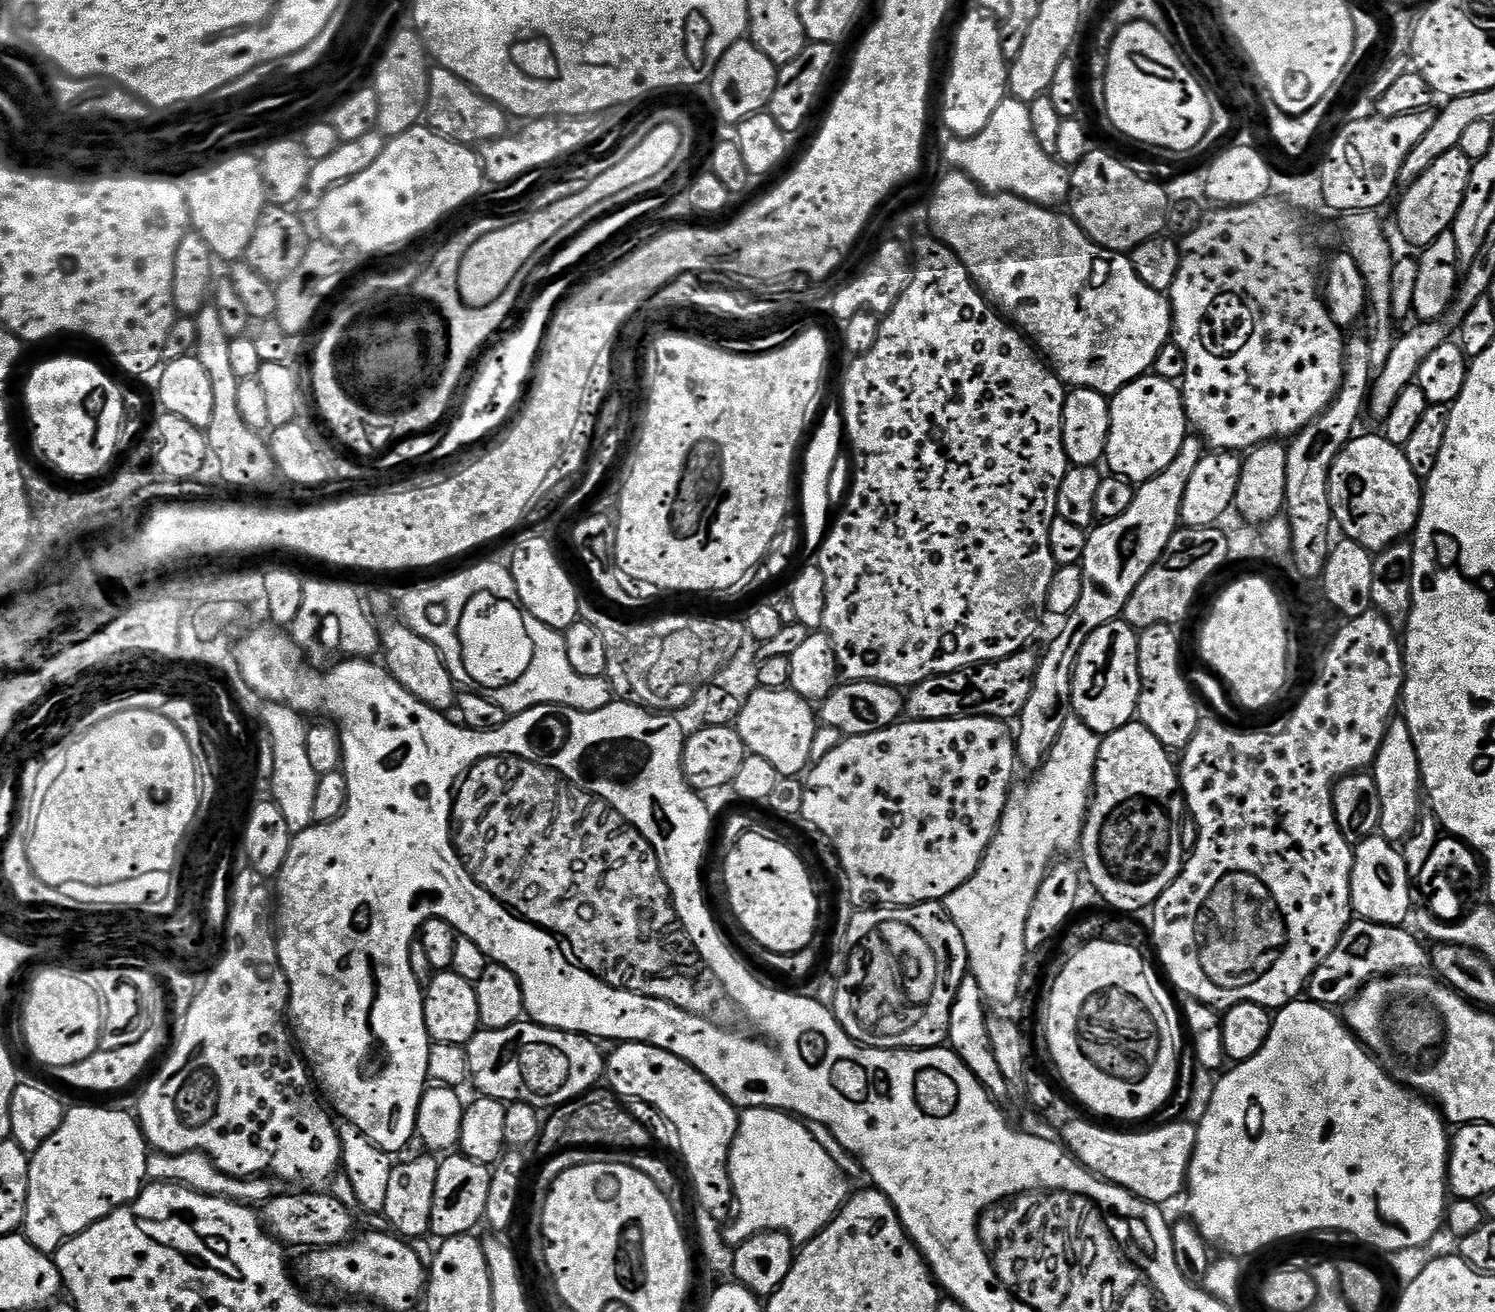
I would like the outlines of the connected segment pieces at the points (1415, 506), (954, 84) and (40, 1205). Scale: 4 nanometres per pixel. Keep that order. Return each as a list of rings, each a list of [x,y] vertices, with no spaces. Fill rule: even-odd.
[[[1383,434],[1376,436],[1353,435],[1352,441],[1343,448],[1330,470],[1330,506],[1335,527],[1340,528],[1347,539],[1358,542],[1375,554],[1391,544],[1399,544],[1411,537],[1420,520],[1420,501],[1422,499],[1422,480],[1414,474],[1410,462],[1406,462],[1403,448],[1394,446]]]
[[[995,19],[964,20],[956,32],[956,49],[952,52],[952,69],[944,88],[944,124],[953,137],[969,137],[985,130],[998,104],[1009,95],[1009,61],[1002,54],[1002,28]]]
[[[69,1107],[64,1114],[62,1126],[58,1126],[58,1130],[54,1130],[54,1134],[50,1134],[50,1138],[46,1138],[46,1142],[37,1152],[31,1153],[28,1162],[28,1197],[26,1198],[26,1218],[22,1225],[22,1234],[30,1243],[40,1252],[54,1254],[60,1249],[66,1241],[74,1238],[78,1234],[82,1234],[82,1230],[86,1230],[90,1226],[94,1226],[94,1222],[98,1222],[102,1218],[106,1218],[114,1210],[118,1210],[123,1204],[129,1204],[130,1201],[136,1200],[138,1194],[144,1188],[148,1180],[148,1158],[150,1155],[150,1145],[144,1138],[144,1131],[140,1128],[140,1121],[135,1115],[132,1116],[128,1112],[119,1112],[116,1108],[72,1108]]]

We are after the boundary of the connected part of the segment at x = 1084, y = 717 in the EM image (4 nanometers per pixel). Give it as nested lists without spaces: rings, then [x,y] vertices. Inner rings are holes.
[[[1121,618],[1106,626],[1098,626],[1098,630],[1094,630],[1090,638],[1086,638],[1086,646],[1082,646],[1082,654],[1078,654],[1076,673],[1072,675],[1072,712],[1101,738],[1109,736],[1111,732],[1122,726],[1133,723],[1137,715],[1140,707],[1139,645],[1140,637],[1137,629],[1130,627]]]

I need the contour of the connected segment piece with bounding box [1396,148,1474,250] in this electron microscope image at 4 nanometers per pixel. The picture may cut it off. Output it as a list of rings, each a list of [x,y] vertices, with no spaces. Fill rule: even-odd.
[[[1459,148],[1450,150],[1450,154],[1442,154],[1430,170],[1419,176],[1414,183],[1407,185],[1399,193],[1400,205],[1396,208],[1396,228],[1400,236],[1416,250],[1423,250],[1434,238],[1449,231],[1458,214],[1458,206],[1462,206],[1462,194],[1466,194],[1466,182],[1470,182],[1470,170],[1474,161],[1466,158]]]

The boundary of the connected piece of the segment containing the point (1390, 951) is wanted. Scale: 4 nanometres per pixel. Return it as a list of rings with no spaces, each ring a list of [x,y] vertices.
[[[1354,918],[1343,932],[1338,946],[1311,976],[1306,989],[1309,999],[1331,1008],[1337,1007],[1336,1004],[1342,1006],[1378,976],[1427,969],[1430,964],[1429,953],[1426,948],[1424,952],[1423,946],[1407,932],[1408,930],[1404,926],[1390,927]]]

